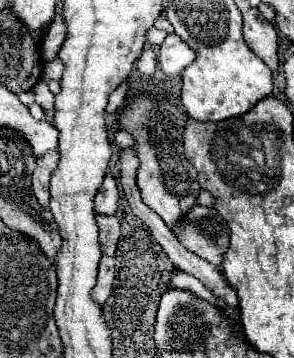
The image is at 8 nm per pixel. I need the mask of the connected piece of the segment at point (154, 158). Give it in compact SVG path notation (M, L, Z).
M152 95L134 97L130 105L118 115L120 129L128 131L134 137L134 151L140 159L136 185L142 191L144 203L158 213L168 227L174 227L176 221L196 203L196 195L200 191L196 169L184 157L184 141L180 141L184 133L184 125L188 123L188 113L174 103L160 103Z

